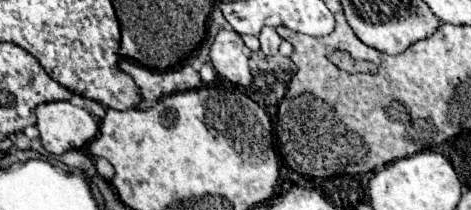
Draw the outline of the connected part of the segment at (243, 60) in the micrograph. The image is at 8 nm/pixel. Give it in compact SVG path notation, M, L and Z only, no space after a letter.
M220 30L212 50L210 58L214 64L214 70L230 80L232 84L248 86L252 82L252 72L248 64L248 50L242 42L242 36L234 30Z

